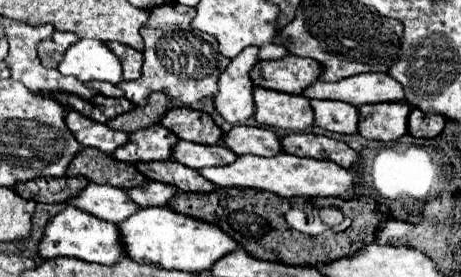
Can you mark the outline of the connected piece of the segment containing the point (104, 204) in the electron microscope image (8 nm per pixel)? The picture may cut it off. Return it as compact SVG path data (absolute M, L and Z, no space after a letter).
M89 184L77 198L71 198L69 206L81 208L87 214L93 214L105 222L123 222L133 212L137 212L137 204L129 200L125 190L101 184Z

